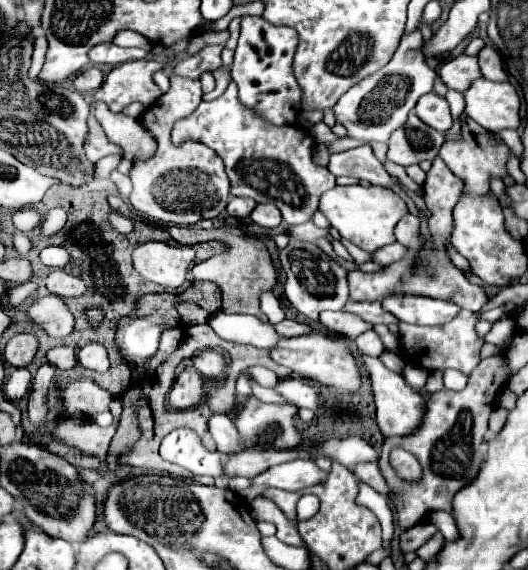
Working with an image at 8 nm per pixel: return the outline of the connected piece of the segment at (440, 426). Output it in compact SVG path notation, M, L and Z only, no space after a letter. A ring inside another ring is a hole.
M506 352L496 354L492 358L484 358L480 366L470 374L468 384L464 390L440 390L428 398L428 410L424 414L422 426L406 436L406 438L386 438L380 454L380 468L392 490L396 490L396 516L398 516L398 528L404 530L400 534L400 552L414 552L420 546L424 546L436 532L434 524L418 524L422 518L432 510L444 510L452 512L452 498L454 494L464 488L472 478L476 478L482 462L484 462L484 434L488 430L488 418L496 402L496 394L504 388L504 384L510 378L508 368L508 356ZM392 448L404 448L410 454L414 454L422 466L422 478L416 482L402 480L394 468L390 466L390 450Z

